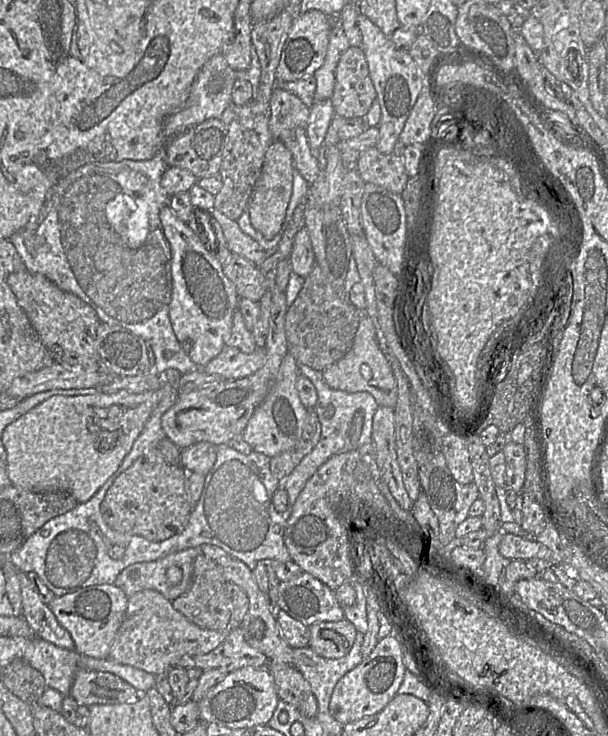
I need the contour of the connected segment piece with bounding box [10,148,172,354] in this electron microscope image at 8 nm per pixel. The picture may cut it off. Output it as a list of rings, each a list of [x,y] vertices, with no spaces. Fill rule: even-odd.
[[[163,148],[148,160],[124,159],[121,161],[95,162],[79,167],[50,189],[37,219],[34,219],[26,227],[15,232],[10,237],[10,241],[14,244],[28,271],[45,276],[61,290],[79,297],[96,311],[100,322],[108,325],[122,326],[141,337],[145,341],[146,346],[151,347],[153,354],[154,350],[150,341],[152,340],[152,330],[161,330],[162,321],[166,320],[168,324],[169,304],[172,295],[171,249],[163,233],[159,218],[160,210],[168,203],[169,198],[161,187],[161,177],[167,168],[165,154],[166,149]]]

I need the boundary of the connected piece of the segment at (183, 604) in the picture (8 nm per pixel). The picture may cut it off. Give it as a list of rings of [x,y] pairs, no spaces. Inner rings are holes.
[[[200,554],[193,563],[191,585],[187,591],[172,600],[172,605],[187,620],[202,629],[229,630],[234,625],[231,625],[231,612],[225,593],[225,582],[222,566]]]

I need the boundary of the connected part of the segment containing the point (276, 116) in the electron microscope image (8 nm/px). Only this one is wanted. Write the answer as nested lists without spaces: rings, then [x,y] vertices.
[[[276,87],[270,99],[269,130],[273,141],[281,141],[282,133],[299,126],[305,126],[310,107],[289,91]]]

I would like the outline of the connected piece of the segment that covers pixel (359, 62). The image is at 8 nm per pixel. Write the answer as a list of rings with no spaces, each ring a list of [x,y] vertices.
[[[360,46],[349,47],[340,56],[330,98],[335,116],[363,118],[376,99],[365,53]]]

